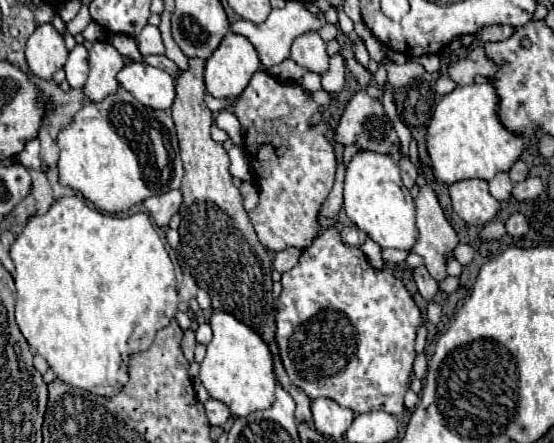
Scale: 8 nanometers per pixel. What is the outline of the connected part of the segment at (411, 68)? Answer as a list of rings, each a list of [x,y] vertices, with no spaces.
[[[407,61],[403,65],[399,65],[399,63],[387,63],[385,69],[387,69],[387,79],[389,79],[389,83],[391,83],[393,89],[407,87],[411,79],[415,79],[415,77],[419,77],[419,75],[425,73],[423,65],[419,65],[415,61]]]

